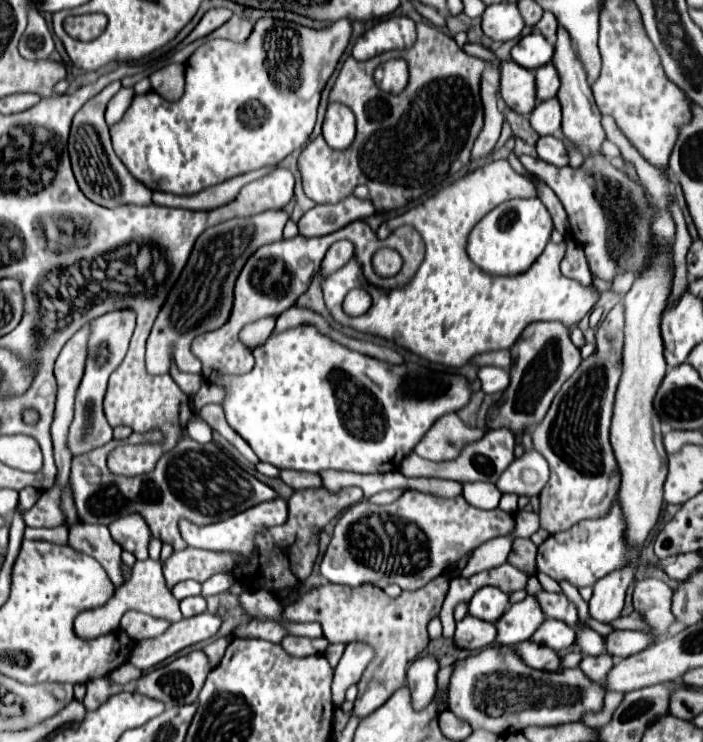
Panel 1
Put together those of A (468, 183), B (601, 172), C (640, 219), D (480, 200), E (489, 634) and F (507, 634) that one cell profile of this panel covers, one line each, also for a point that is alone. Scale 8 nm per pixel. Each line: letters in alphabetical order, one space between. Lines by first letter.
A D
B C
E
F

